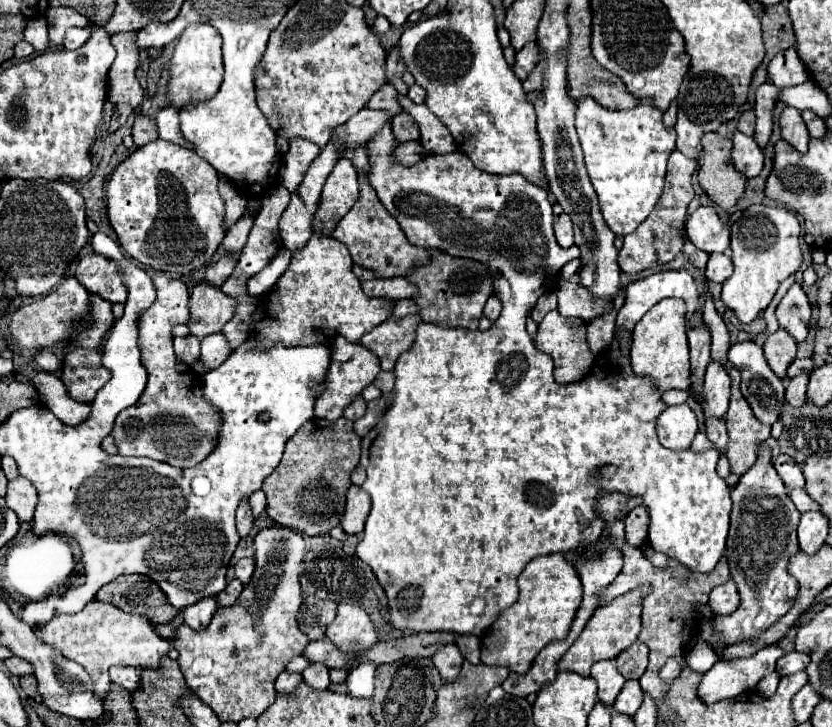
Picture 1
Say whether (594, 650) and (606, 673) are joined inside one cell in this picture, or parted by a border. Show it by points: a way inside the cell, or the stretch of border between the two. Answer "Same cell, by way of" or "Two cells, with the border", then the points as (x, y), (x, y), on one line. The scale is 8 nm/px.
Two cells, with the border (590, 676), (592, 666), (597, 661), (605, 659), (614, 659)

